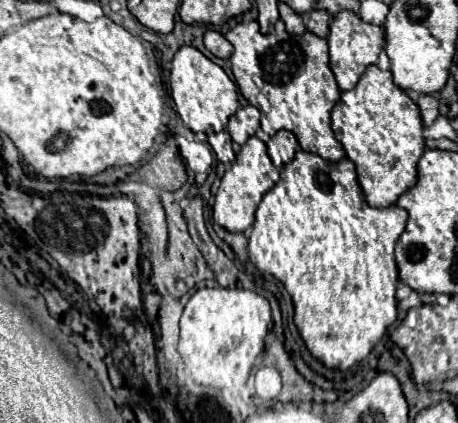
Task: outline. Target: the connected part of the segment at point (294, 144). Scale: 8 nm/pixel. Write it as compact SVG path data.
M278 131L276 135L272 135L268 147L272 157L276 153L282 157L282 163L290 163L294 159L294 153L298 151L298 141L290 131Z

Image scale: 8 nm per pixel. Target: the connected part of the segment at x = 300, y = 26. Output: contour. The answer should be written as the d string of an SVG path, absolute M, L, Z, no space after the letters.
M280 3L280 19L286 23L286 31L292 35L302 35L306 31L302 17L298 13L294 13L286 3Z

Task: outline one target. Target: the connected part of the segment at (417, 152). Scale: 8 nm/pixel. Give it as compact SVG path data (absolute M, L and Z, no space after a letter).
M370 65L354 89L342 93L340 101L336 103L332 111L332 129L336 139L344 145L346 157L354 161L358 181L362 185L364 197L372 207L388 207L398 201L402 193L406 193L410 187L418 181L418 159L422 157L426 143L424 143L424 127L420 119L420 111L416 103L392 81L390 71L380 71L376 65Z

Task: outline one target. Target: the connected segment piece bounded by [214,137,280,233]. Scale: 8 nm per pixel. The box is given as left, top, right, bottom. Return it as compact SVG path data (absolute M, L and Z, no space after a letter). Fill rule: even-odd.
M250 137L236 155L232 167L222 177L214 203L214 221L230 233L246 231L254 223L254 213L258 203L278 183L278 179L280 179L280 171L272 165L266 153L266 145L258 137Z

